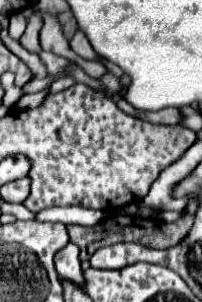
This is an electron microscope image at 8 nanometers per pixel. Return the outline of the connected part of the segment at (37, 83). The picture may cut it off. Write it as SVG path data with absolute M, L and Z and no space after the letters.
M47 74L47 78L33 78L31 84L25 84L23 86L23 92L37 92L37 90L43 90L45 86L51 86L51 82L55 80L55 76Z

